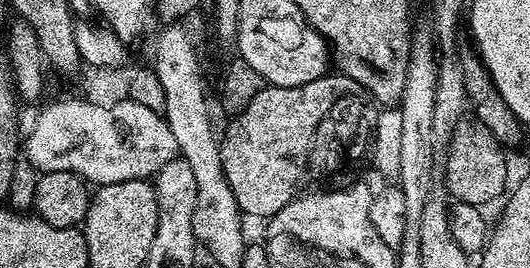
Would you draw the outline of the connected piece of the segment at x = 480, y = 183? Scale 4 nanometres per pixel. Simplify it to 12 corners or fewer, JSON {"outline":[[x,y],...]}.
{"outline":[[461,120],[442,161],[449,198],[488,207],[509,188],[506,150]]}

